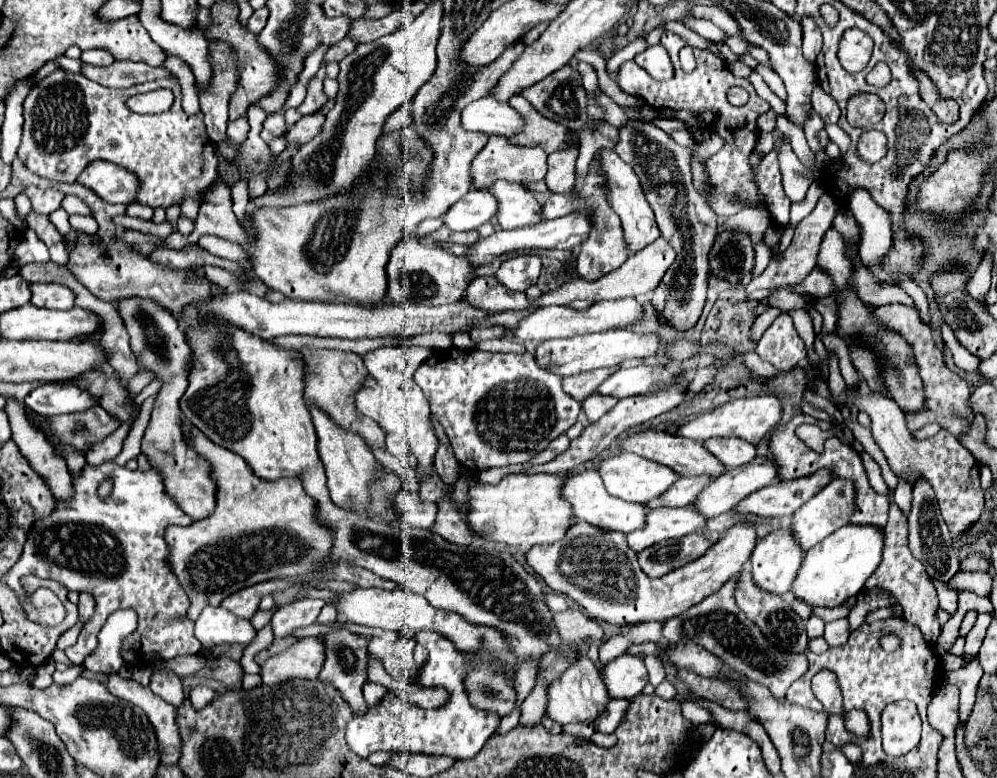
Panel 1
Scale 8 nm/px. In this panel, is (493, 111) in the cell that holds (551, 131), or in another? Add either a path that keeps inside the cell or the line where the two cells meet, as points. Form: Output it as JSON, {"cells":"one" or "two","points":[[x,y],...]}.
{"cells":"two","points":[[507,138],[520,133],[521,128],[524,126],[524,119],[520,117],[520,112],[512,109],[508,102]]}

